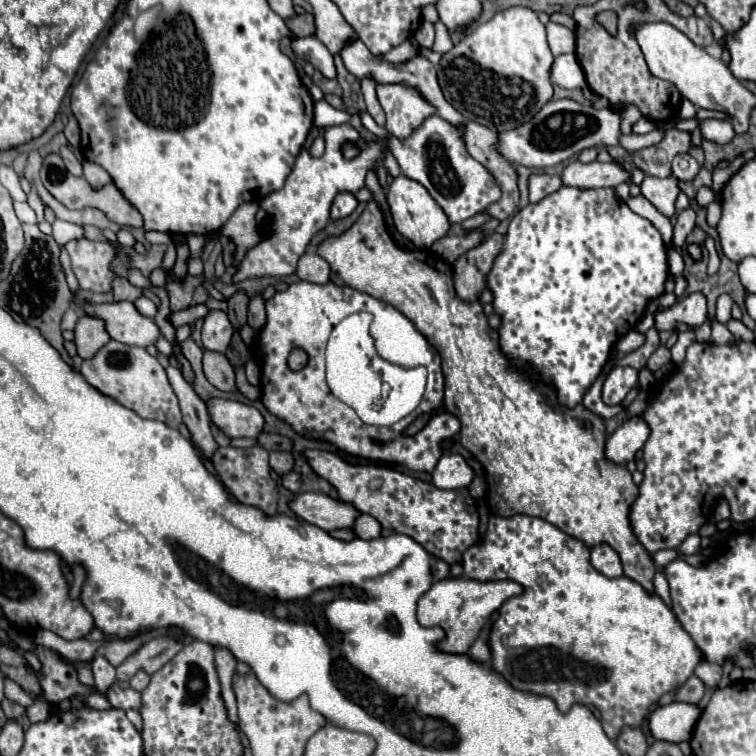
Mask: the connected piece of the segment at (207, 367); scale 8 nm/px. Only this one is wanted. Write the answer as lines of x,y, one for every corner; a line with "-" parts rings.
206,350
202,364
204,364
204,374
212,386
216,386
222,392
238,392
234,368
230,366
230,362
224,354

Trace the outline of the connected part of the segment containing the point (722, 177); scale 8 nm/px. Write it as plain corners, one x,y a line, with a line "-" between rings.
740,156
740,158
732,160
730,166
726,166
726,168
716,168
716,170
714,170
714,184
712,184
712,188
714,188
716,192
720,192
722,186
724,186
744,164
746,164
746,160

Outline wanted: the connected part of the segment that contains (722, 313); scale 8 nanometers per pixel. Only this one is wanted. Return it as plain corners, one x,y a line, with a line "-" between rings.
722,294
716,302
716,320
718,322
730,322
730,308
732,308
732,298
728,294

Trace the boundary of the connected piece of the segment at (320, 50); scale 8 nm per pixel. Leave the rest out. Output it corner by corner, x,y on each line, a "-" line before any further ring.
296,36
296,38
292,38
292,50
294,50
294,54
300,60
310,62
326,78
334,78
336,76
332,54
316,36
304,36
304,38

